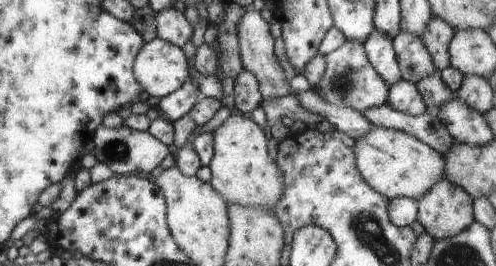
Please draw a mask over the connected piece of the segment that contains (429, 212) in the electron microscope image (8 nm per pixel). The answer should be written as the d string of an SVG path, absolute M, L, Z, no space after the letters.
M444 177L419 197L416 219L434 240L453 238L474 222L471 196Z

